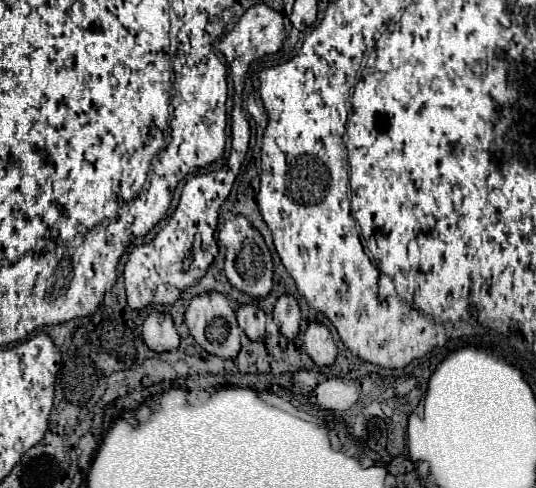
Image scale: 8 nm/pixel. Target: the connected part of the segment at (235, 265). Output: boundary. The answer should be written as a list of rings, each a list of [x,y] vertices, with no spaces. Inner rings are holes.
[[[235,216],[233,220],[227,220],[219,230],[219,240],[225,246],[225,274],[227,280],[241,292],[247,292],[253,298],[263,298],[271,292],[271,278],[273,278],[273,262],[269,248],[259,234],[259,230],[245,218]]]

